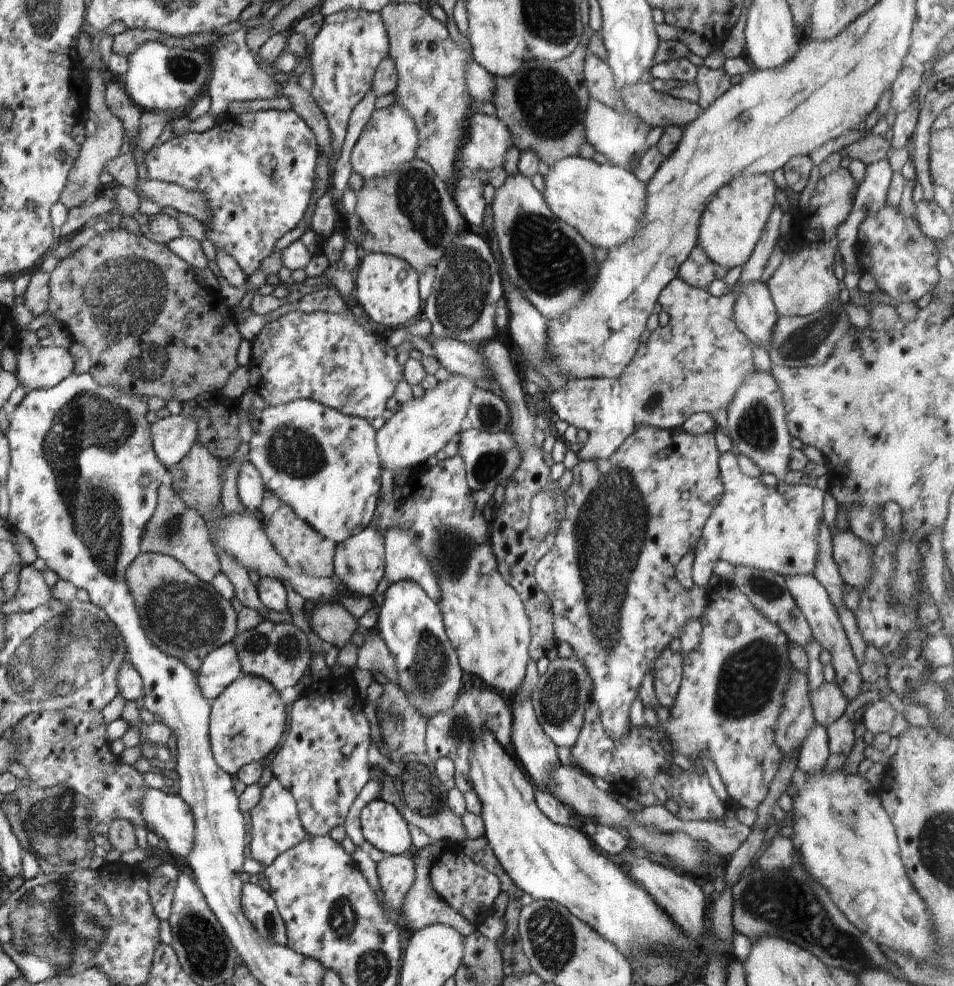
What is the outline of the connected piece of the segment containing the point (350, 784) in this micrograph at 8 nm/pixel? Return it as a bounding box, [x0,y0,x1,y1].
[272,670,372,836]

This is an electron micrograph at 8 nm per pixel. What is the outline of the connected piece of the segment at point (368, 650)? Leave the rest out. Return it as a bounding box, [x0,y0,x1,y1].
[356,631,398,685]

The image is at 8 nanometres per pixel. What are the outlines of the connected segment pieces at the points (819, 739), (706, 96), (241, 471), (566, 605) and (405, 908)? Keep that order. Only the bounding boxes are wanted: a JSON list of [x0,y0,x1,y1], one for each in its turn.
[[797,724,830,774],[695,65,731,110],[238,461,266,511],[534,426,724,740],[400,845,478,938]]

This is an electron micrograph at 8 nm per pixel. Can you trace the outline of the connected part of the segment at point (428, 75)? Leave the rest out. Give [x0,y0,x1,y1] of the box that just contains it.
[380,2,474,192]

